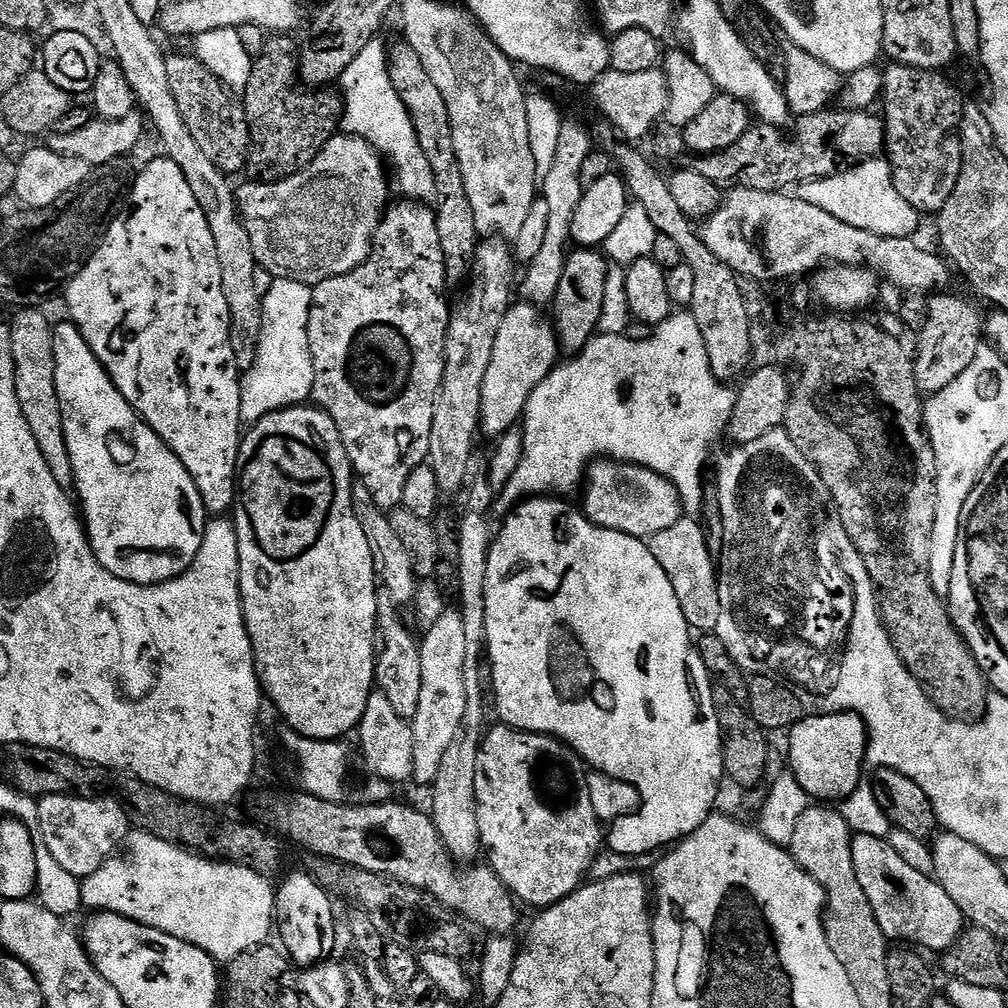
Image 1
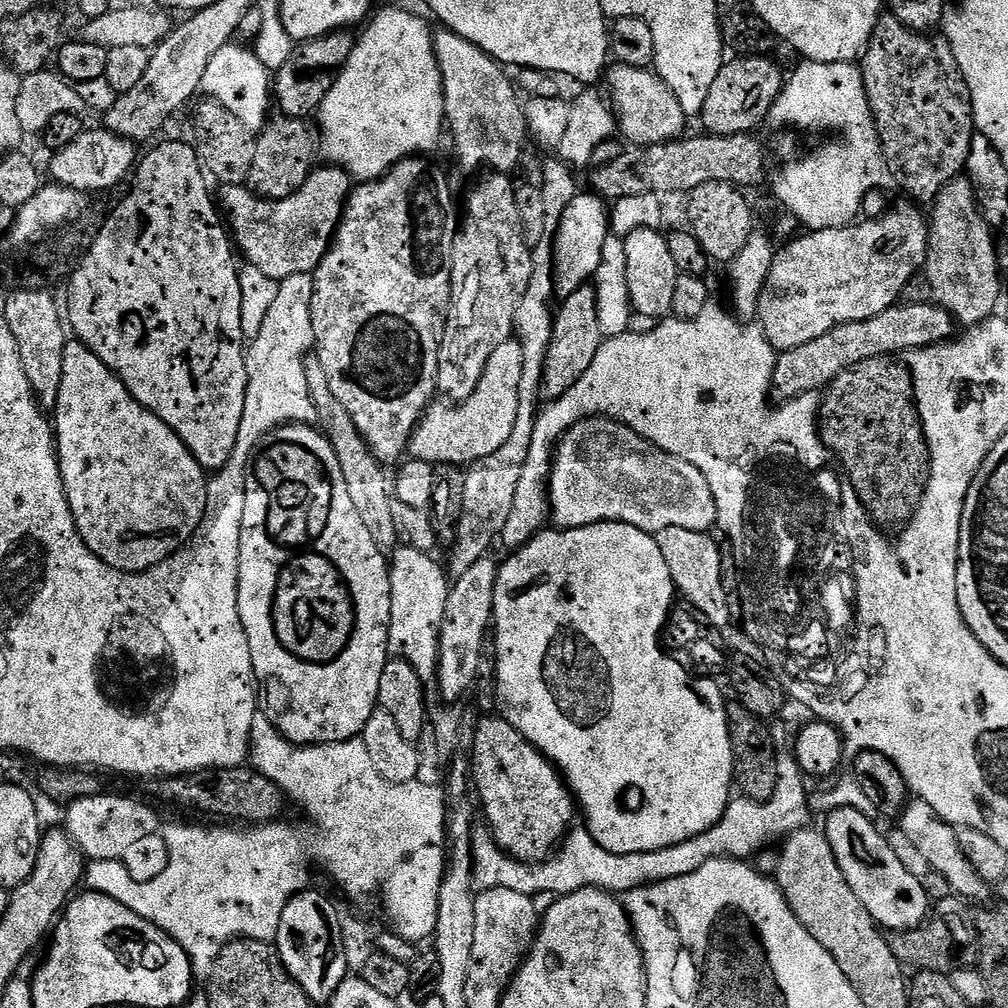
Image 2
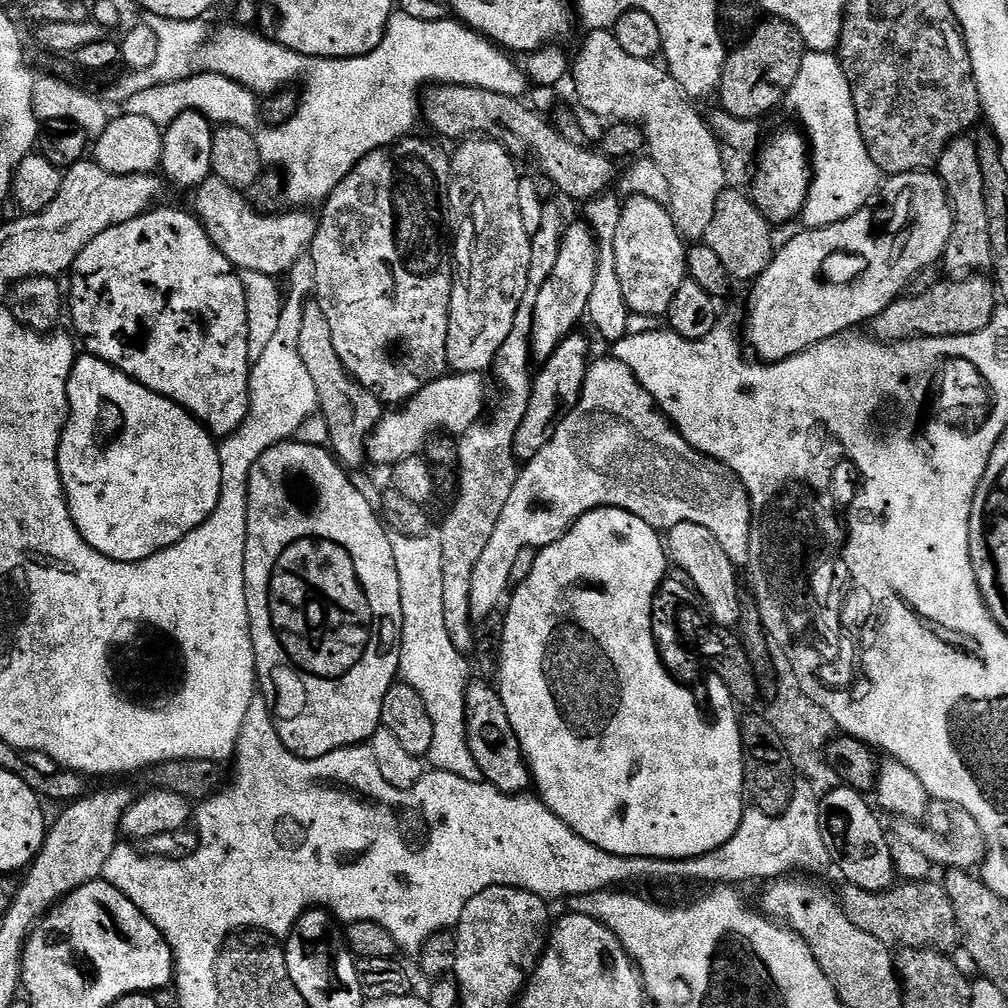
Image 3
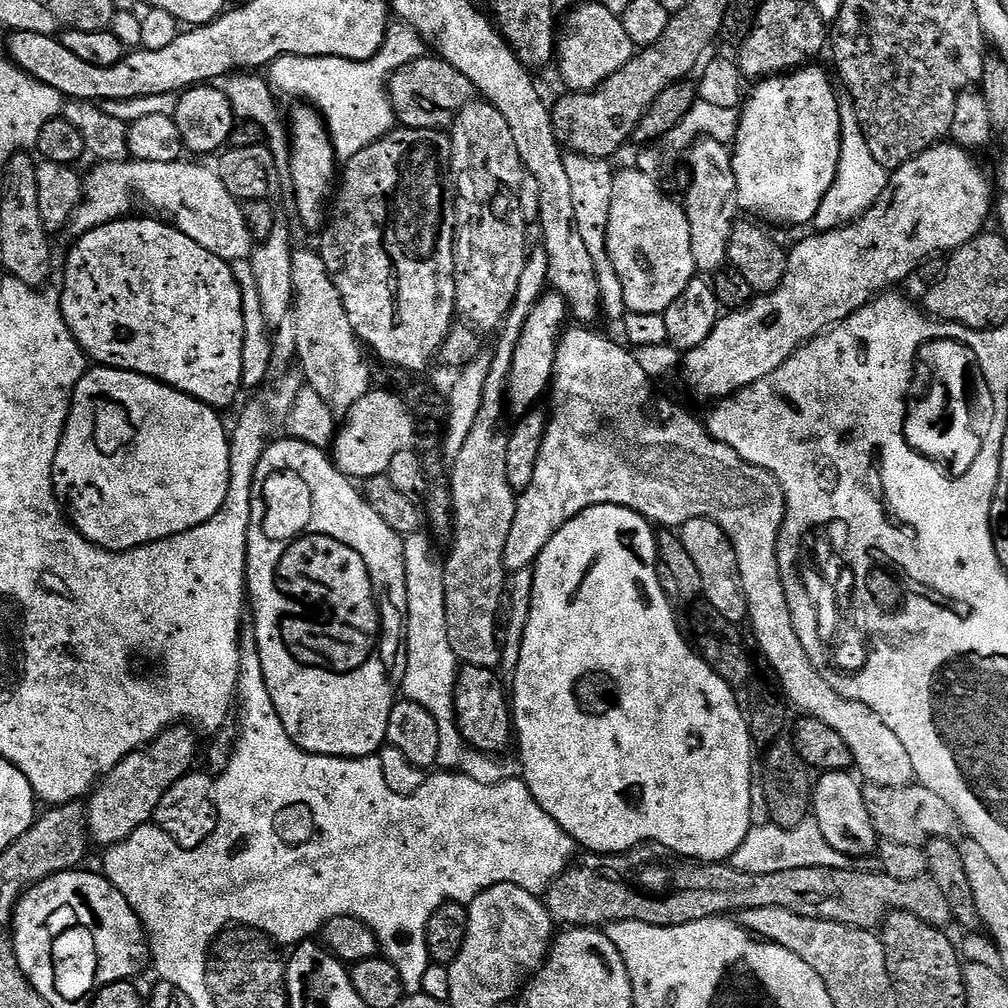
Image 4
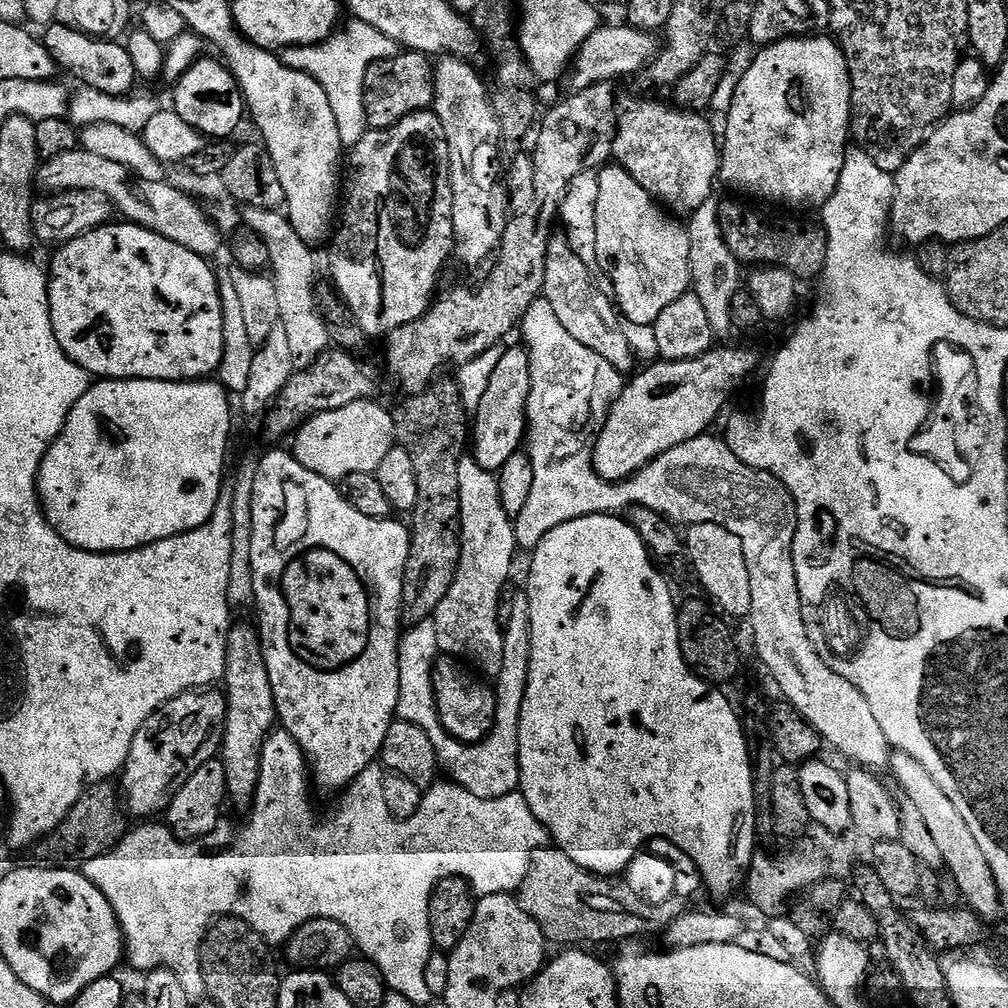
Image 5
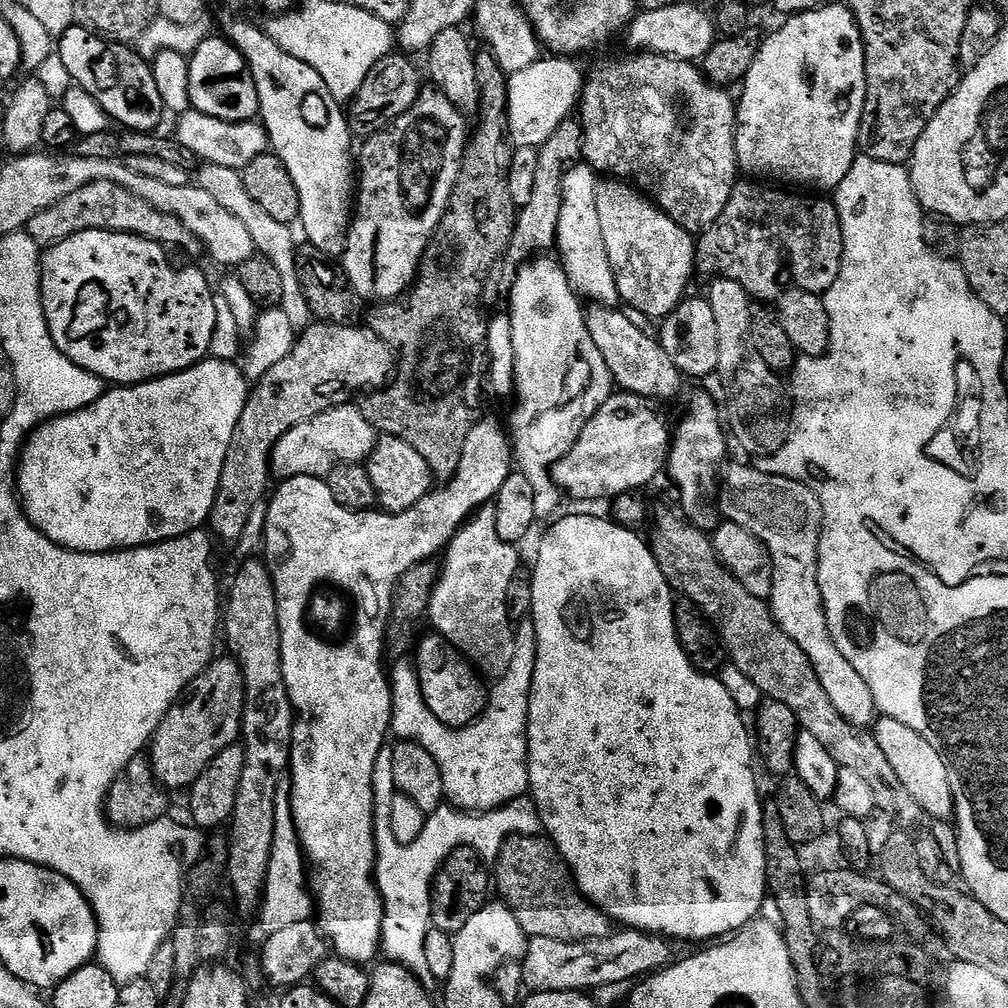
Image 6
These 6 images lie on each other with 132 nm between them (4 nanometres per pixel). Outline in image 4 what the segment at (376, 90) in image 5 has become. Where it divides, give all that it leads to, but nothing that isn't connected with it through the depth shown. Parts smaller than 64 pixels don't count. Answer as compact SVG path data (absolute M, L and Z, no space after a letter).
M425 54L417 60L411 60L388 77L388 100L392 104L392 113L396 115L396 124L405 128L451 129L456 116L472 103L475 92L466 74L454 70L450 62L435 54Z

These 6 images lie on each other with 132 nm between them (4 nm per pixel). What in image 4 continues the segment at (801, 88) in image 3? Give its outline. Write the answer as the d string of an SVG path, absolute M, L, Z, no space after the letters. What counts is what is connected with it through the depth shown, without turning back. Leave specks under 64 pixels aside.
M844 98L840 103L840 161L838 174L834 184L822 198L822 206L818 206L818 214L814 214L811 227L817 233L829 232L832 228L842 228L851 224L853 220L860 219L882 194L888 185L889 173L870 154L870 146L866 146L866 138L860 133L860 123L856 112L852 108L851 100Z

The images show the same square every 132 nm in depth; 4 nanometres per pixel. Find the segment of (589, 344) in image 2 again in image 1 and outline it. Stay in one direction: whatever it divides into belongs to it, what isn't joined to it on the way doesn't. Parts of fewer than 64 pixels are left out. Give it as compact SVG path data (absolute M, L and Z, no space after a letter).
M577 247L567 253L562 270L562 282L558 282L556 298L550 308L550 312L553 312L551 315L554 317L556 343L563 355L565 352L565 357L571 358L579 354L591 342L592 337L597 335L599 318L603 314L609 265L605 253L596 248Z

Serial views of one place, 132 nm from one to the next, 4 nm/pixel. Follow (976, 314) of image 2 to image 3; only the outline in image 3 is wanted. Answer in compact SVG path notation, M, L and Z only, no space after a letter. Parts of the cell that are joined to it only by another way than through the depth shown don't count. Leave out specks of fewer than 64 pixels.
M966 134L953 139L943 152L936 172L952 208L952 234L944 251L942 268L949 279L964 280L987 271L991 264L984 183L975 139Z

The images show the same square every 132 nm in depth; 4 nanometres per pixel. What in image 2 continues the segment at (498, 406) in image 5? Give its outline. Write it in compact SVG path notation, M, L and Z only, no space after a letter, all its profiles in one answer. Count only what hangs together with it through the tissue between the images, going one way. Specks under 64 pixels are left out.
M581 191L562 210L562 222L552 241L552 263L556 274L556 296L561 301L568 300L581 286L593 279L602 263L602 250L610 235L610 208L604 197L591 191Z

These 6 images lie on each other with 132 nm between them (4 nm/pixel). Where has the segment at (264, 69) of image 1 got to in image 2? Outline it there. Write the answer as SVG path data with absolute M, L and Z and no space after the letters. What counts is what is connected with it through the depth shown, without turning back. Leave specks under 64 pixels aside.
M273 115L259 129L254 150L254 166L250 166L247 187L261 200L290 198L308 180L318 164L318 136L308 120Z

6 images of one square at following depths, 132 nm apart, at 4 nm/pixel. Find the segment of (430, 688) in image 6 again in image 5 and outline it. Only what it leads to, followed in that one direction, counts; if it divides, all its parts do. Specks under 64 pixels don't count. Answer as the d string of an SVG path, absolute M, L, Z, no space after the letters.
M444 654L435 663L433 690L436 691L437 712L445 730L462 743L480 743L491 734L492 727L496 724L498 692L487 682L489 683L479 671L469 667L461 657Z

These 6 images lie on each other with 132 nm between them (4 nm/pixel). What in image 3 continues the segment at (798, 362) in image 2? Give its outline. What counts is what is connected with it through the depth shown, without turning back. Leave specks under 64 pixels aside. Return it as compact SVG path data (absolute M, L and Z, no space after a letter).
M977 274L964 280L941 279L934 290L917 296L905 295L895 300L882 314L870 321L870 332L877 340L895 342L897 340L915 340L917 336L965 336L985 328L998 307L997 290L991 279L983 280Z

